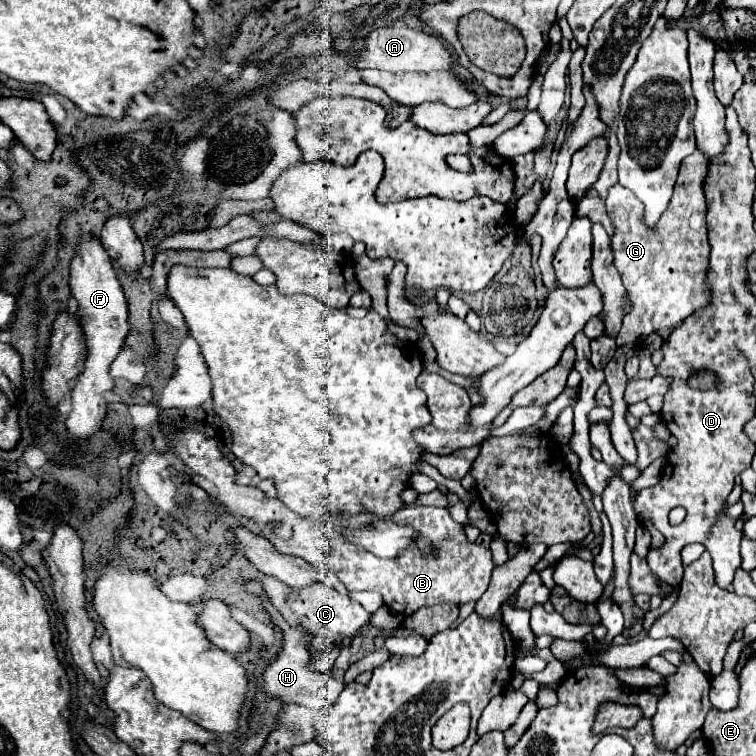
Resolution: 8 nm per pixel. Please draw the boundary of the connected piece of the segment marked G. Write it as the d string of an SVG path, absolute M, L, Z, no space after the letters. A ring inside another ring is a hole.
M695 151L683 159L673 199L653 229L645 225L643 205L631 191L623 189L621 185L609 189L605 205L611 225L615 227L611 237L611 251L615 257L613 265L621 275L631 303L631 311L627 317L623 317L621 335L615 339L617 345L631 341L641 343L651 333L673 329L695 309L707 305L709 293L705 291L703 281L709 265L709 243L703 179L705 157Z

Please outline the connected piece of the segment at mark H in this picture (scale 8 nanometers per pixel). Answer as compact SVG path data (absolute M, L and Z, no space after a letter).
M251 579L251 581L245 583L245 593L247 595L257 595L261 599L263 609L267 611L269 619L283 633L283 645L277 651L275 659L265 667L265 673L263 673L265 693L271 699L285 701L285 703L299 703L299 705L305 705L305 707L311 707L311 709L325 709L327 705L333 705L345 685L337 683L333 677L317 673L315 669L309 667L311 665L311 651L309 651L309 647L303 645L303 629L297 629L297 627L293 627L293 625L287 623L287 619L279 613L279 609L275 605L271 605L269 597L263 591L257 591L257 581L255 579Z

